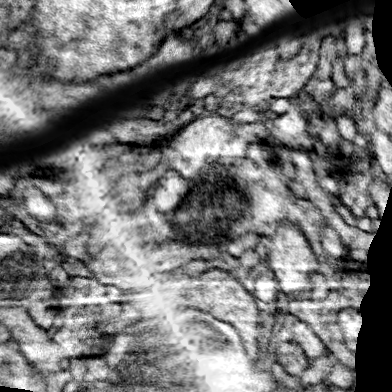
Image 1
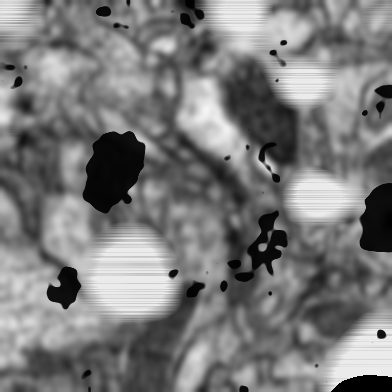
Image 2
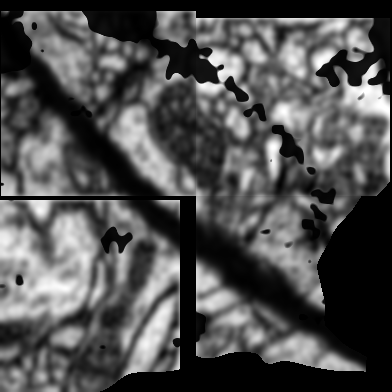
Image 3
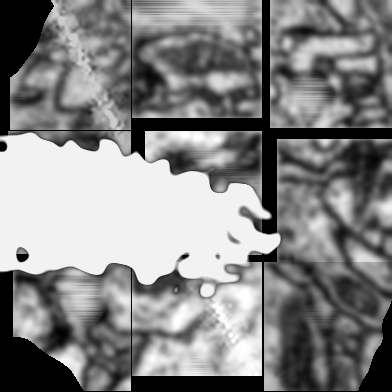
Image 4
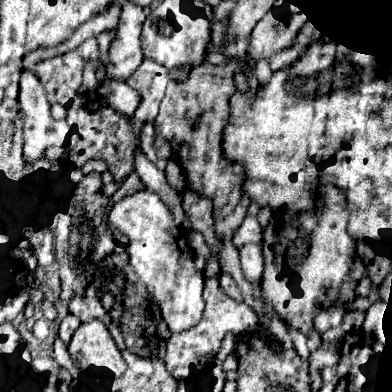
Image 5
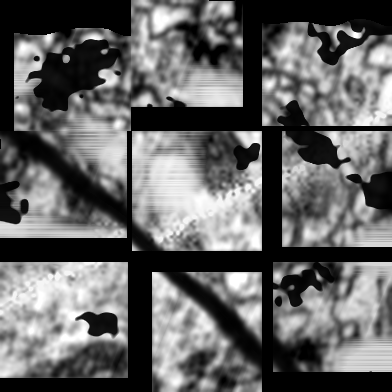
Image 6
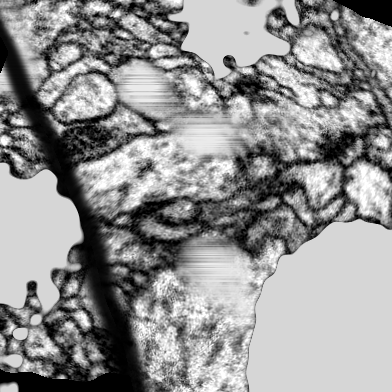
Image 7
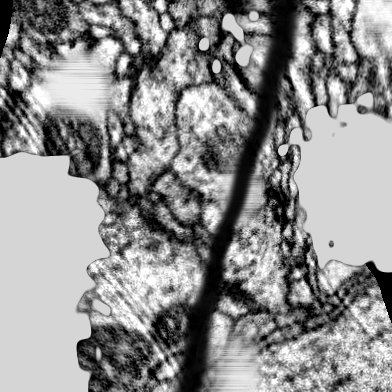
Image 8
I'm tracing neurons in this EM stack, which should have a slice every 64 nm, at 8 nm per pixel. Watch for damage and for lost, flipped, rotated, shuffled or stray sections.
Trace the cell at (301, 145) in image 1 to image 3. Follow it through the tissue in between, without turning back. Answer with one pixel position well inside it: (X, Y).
(115, 61)

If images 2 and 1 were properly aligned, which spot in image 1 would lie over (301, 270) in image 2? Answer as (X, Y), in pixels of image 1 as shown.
(75, 242)

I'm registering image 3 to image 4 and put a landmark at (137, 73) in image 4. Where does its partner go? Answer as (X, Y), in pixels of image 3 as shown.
(214, 159)

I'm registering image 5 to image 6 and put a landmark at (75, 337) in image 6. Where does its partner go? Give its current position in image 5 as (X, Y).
(336, 107)

